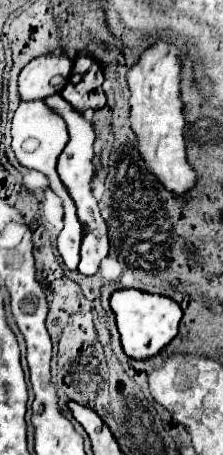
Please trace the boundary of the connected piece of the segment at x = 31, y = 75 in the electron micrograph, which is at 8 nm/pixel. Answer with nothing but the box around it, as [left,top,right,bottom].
[19,54,71,100]

